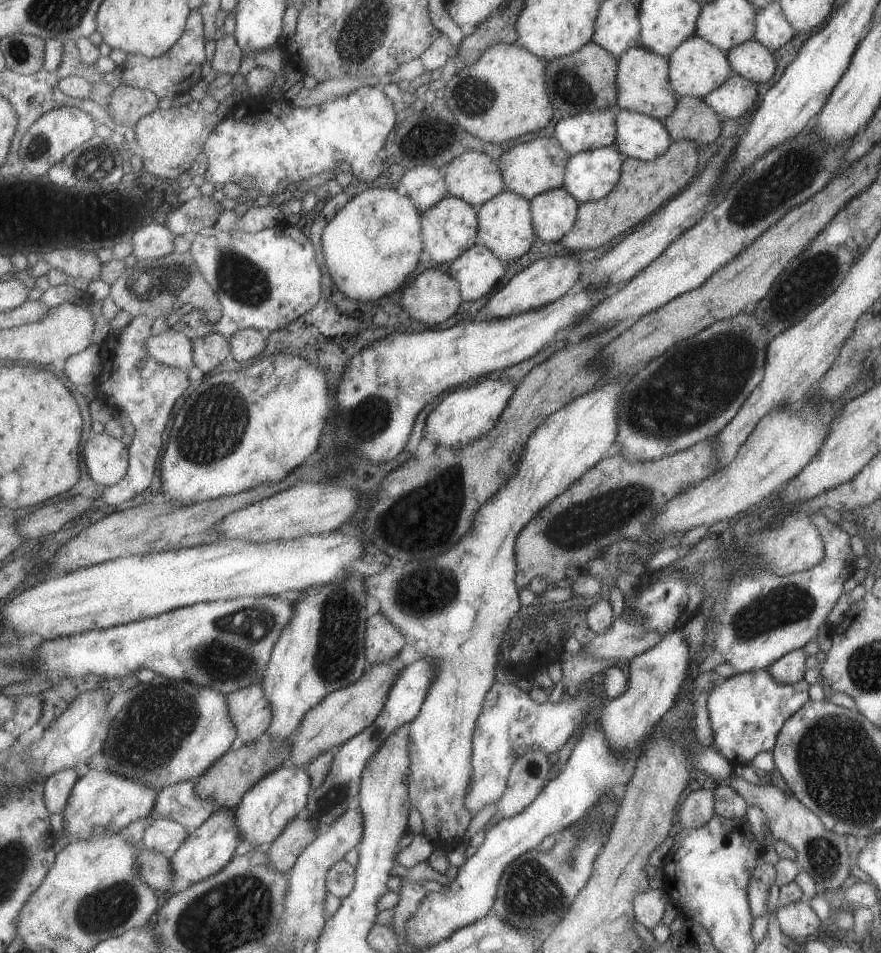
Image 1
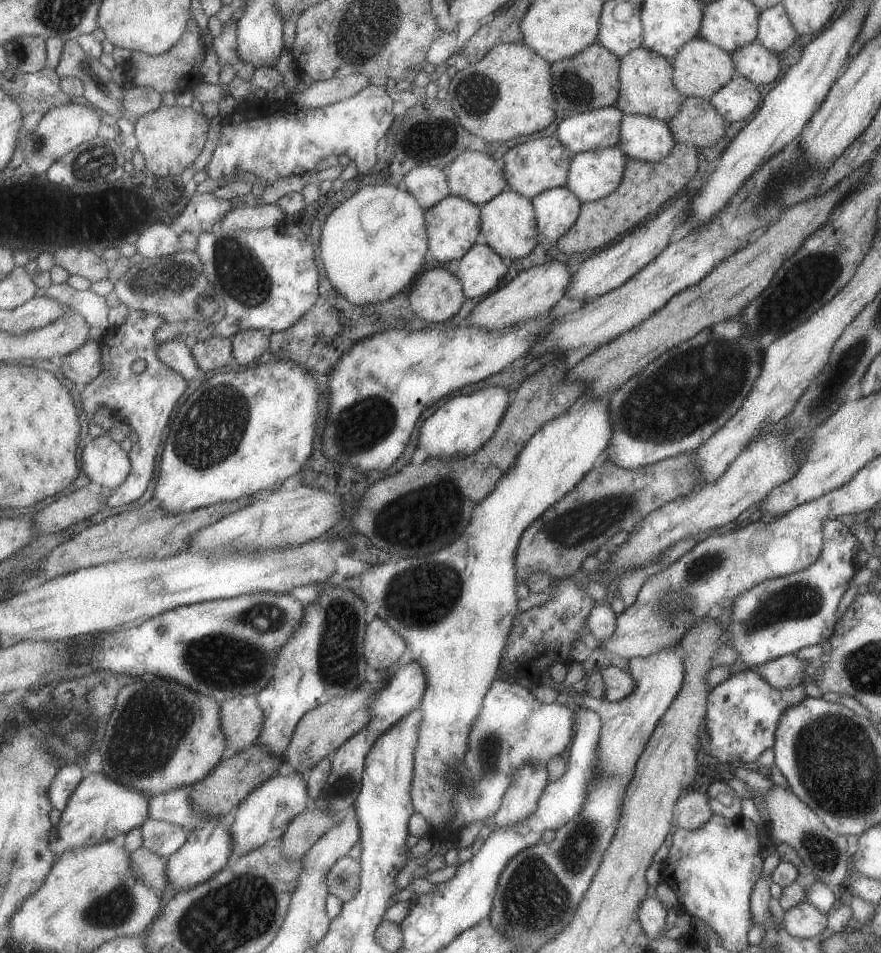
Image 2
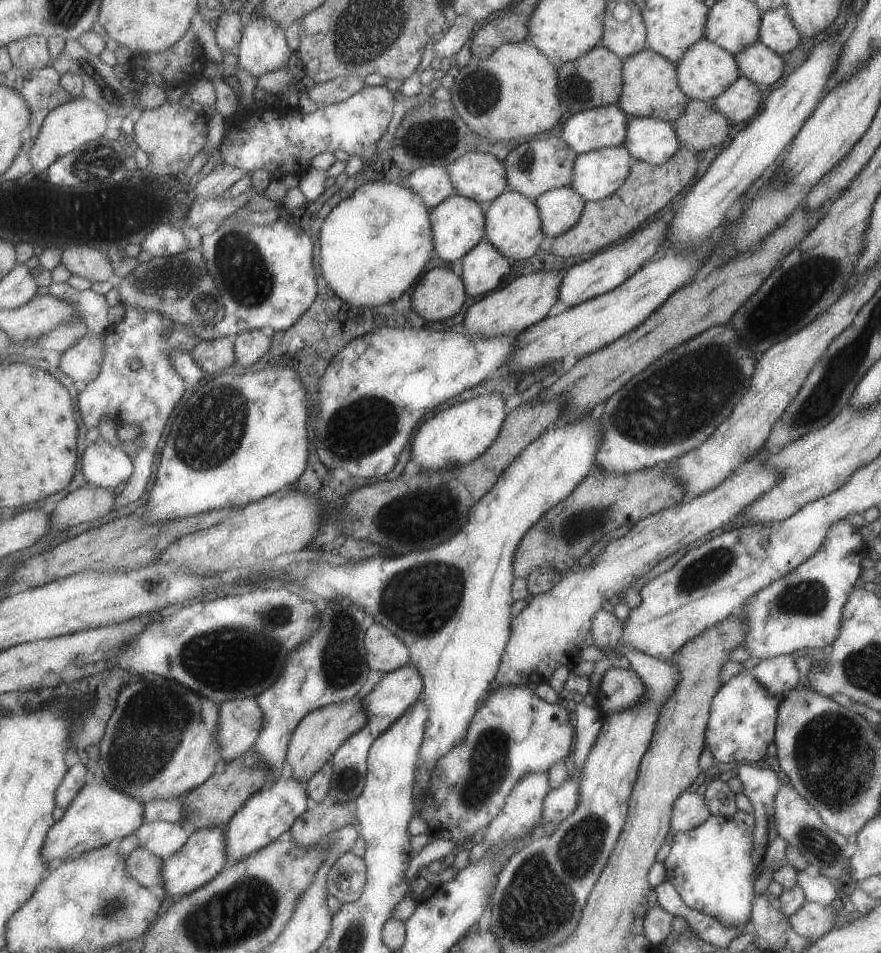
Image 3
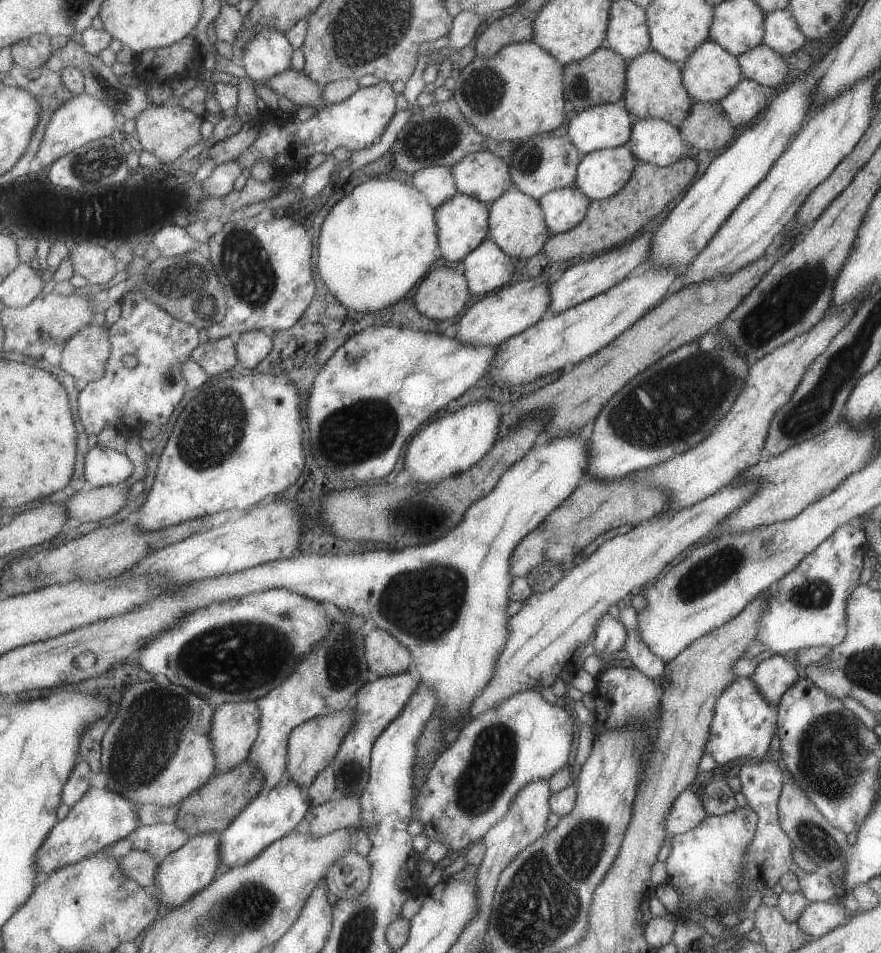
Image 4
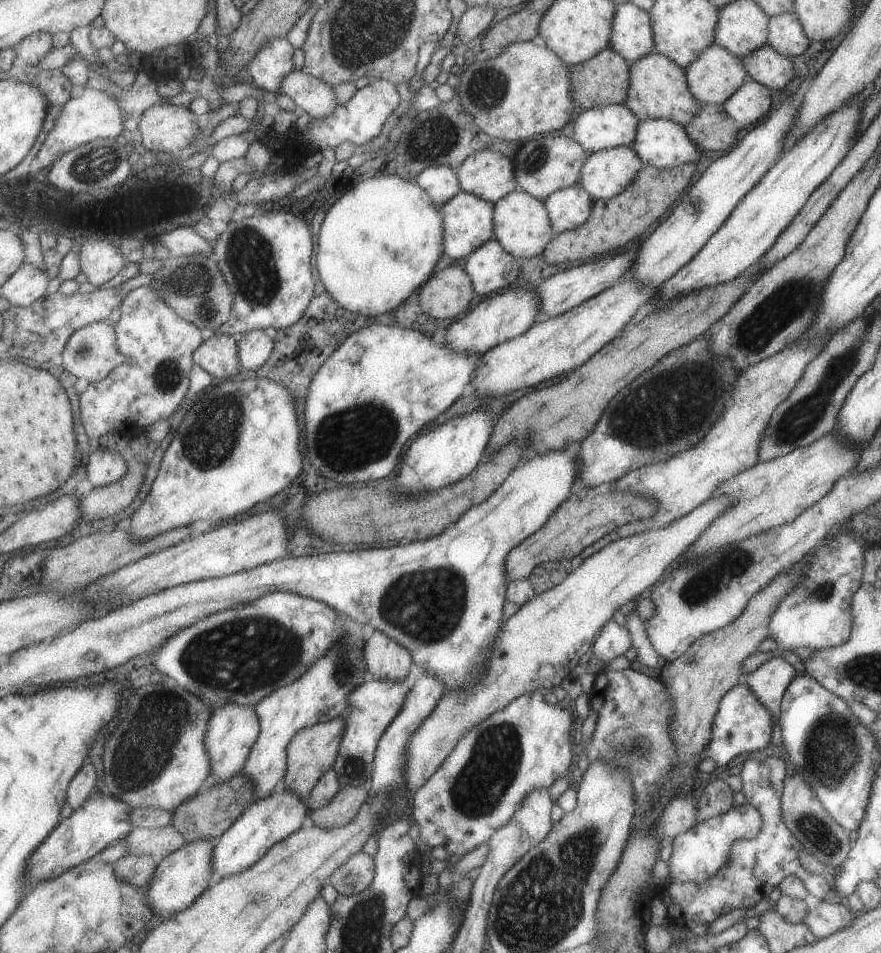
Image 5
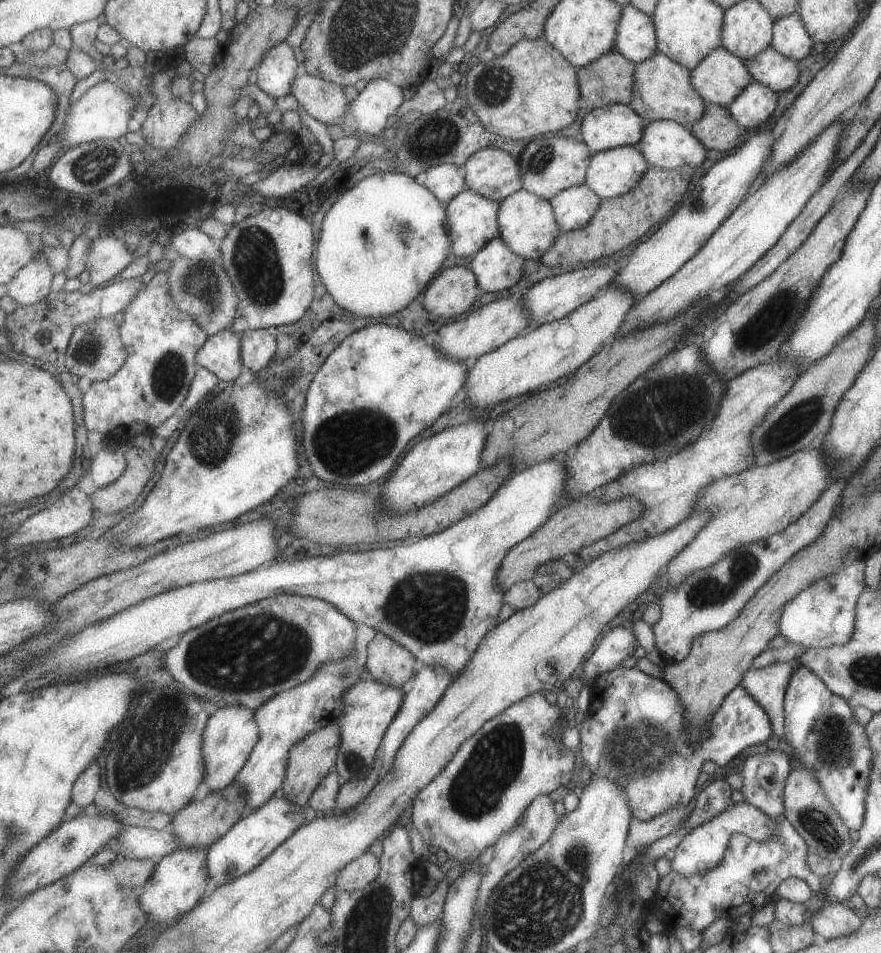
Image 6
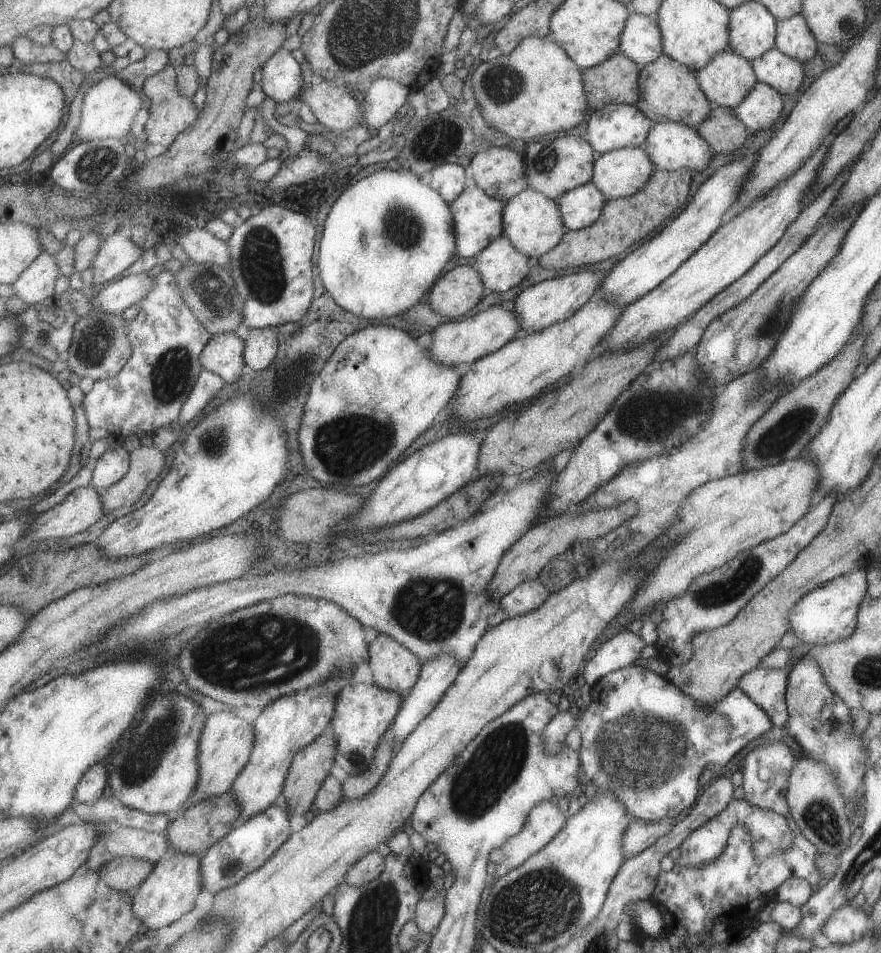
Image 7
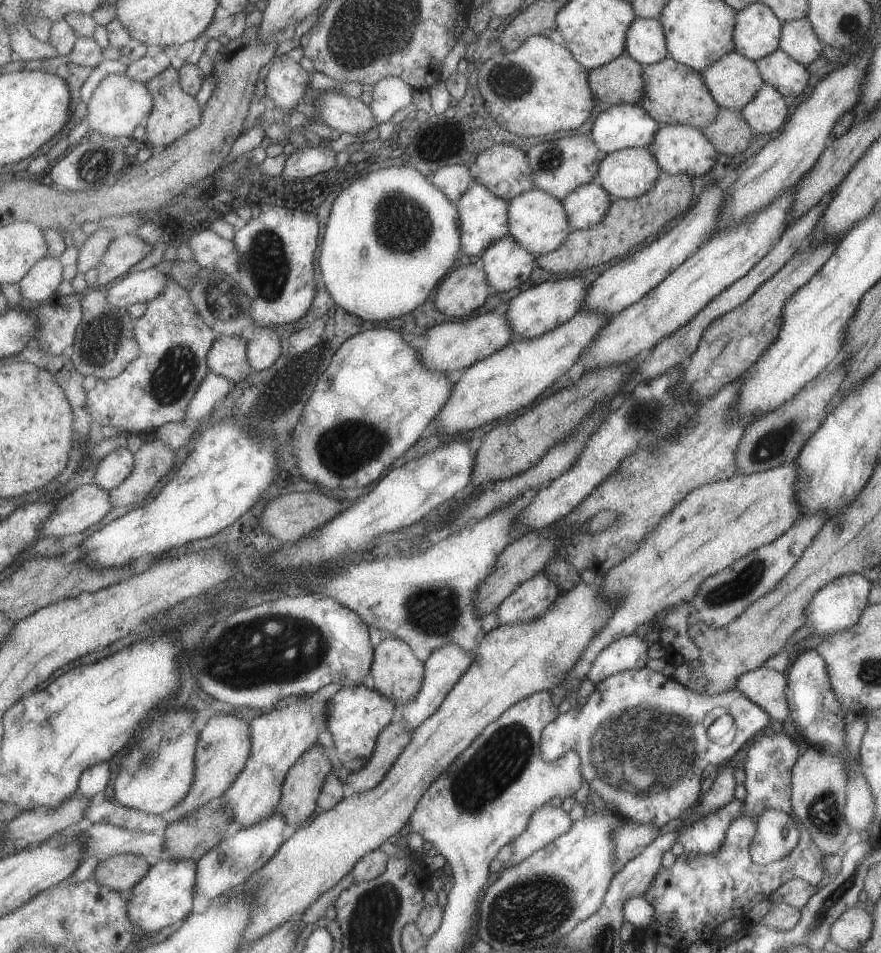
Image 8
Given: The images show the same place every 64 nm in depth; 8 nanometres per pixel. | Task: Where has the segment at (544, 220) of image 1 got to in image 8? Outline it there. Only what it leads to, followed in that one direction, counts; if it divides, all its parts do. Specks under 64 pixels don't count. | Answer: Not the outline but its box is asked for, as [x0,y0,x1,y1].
[564,182,611,229]

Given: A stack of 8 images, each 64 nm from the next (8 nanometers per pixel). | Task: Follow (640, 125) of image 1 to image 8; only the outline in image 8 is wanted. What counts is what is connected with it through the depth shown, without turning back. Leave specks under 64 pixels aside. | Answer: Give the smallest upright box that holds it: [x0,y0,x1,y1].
[647,124,718,177]

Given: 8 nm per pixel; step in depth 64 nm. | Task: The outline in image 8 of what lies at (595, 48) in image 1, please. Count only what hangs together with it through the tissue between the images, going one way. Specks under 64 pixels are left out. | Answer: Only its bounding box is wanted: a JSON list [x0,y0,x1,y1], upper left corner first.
[588,54,644,110]

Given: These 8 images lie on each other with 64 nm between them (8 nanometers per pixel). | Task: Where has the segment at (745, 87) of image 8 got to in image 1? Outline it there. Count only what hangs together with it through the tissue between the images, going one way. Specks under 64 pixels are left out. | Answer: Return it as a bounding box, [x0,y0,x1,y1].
[666,36,732,99]

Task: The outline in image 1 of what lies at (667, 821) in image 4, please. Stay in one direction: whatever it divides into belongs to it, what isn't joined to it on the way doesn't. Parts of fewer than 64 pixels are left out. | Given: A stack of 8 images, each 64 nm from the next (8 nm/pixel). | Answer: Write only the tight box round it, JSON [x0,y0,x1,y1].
[677,788,714,829]

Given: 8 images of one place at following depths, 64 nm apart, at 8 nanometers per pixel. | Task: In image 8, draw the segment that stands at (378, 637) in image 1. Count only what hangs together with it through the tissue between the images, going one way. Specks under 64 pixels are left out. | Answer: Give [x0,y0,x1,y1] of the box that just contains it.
[372,636,425,711]

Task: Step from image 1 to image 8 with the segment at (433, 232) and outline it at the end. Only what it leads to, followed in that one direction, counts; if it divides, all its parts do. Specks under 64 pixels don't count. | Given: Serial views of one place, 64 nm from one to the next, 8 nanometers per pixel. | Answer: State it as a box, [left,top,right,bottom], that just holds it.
[457,183,510,255]

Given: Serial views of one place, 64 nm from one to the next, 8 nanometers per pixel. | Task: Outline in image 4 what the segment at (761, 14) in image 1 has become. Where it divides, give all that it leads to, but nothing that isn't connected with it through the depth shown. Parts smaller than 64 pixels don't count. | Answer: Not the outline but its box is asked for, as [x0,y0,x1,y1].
[762,8,805,59]

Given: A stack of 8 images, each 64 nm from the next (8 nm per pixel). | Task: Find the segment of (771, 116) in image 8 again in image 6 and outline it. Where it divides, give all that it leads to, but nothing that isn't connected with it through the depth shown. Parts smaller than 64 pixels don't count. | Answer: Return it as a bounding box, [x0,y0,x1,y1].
[727,81,777,130]

